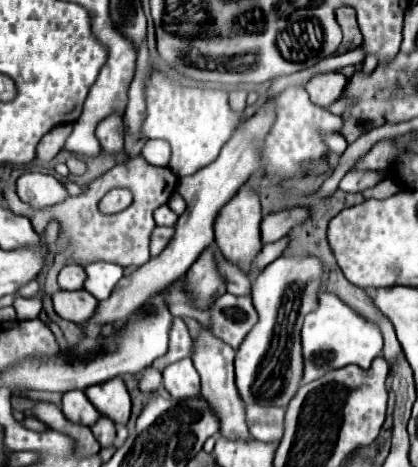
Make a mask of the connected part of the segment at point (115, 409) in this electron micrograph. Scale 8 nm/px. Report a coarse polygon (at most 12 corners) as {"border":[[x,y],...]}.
{"border":[[119,377],[85,395],[113,423],[129,421],[131,399]]}

